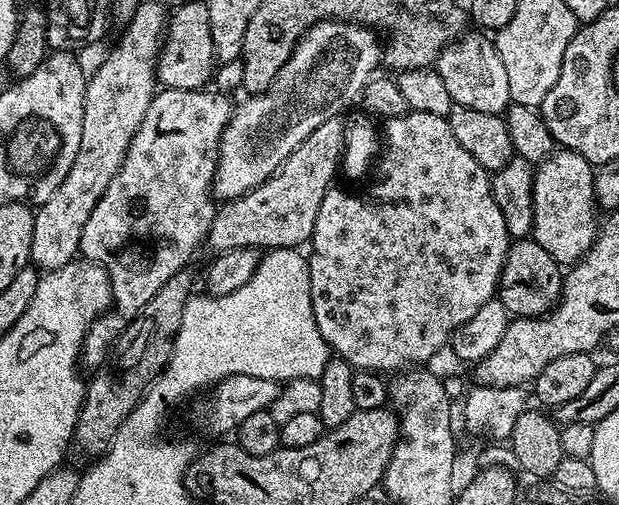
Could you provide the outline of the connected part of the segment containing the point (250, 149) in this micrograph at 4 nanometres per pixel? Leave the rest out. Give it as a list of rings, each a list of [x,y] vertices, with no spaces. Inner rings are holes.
[[[325,18],[321,22],[315,22],[308,30],[299,36],[299,42],[296,43],[291,55],[285,64],[281,64],[281,68],[277,72],[277,76],[269,84],[269,88],[265,88],[260,94],[247,94],[244,102],[234,107],[231,112],[231,119],[227,122],[227,127],[223,129],[223,135],[219,141],[219,155],[217,156],[217,164],[215,165],[215,181],[213,183],[213,194],[216,199],[230,200],[239,198],[242,194],[249,193],[253,188],[257,188],[265,180],[269,180],[275,174],[279,173],[281,164],[285,164],[285,160],[303,143],[309,136],[309,132],[313,132],[313,128],[317,128],[325,120],[342,115],[343,109],[350,104],[351,101],[358,99],[362,95],[365,84],[376,73],[375,70],[381,66],[381,42],[377,39],[376,31],[368,28],[354,20],[344,20],[342,18]]]

